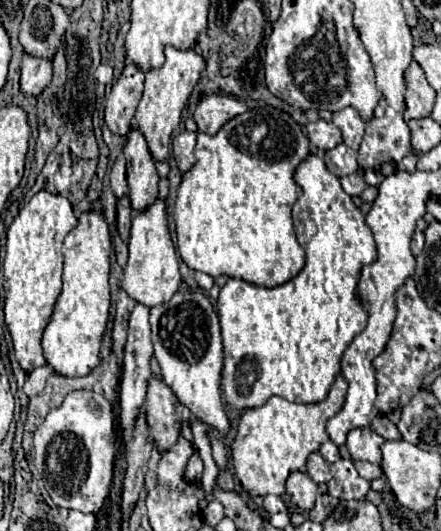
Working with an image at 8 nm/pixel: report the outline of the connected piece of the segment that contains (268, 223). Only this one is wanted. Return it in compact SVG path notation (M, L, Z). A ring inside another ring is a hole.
M265 106L265 108L259 108L259 116L255 110L249 110L249 112L243 112L239 116L235 116L233 120L229 120L215 136L209 136L209 134L199 134L197 138L197 148L195 148L195 156L197 156L197 162L195 166L183 174L183 182L177 190L177 200L175 200L175 212L173 212L173 218L175 218L175 224L177 224L177 248L179 248L179 254L183 258L183 262L193 268L193 270L199 270L199 272L205 272L213 278L225 274L229 278L239 278L239 280L245 280L249 284L255 284L255 286L263 286L263 288L275 288L275 286L281 286L285 284L287 280L295 278L303 266L305 266L305 250L301 248L301 244L297 242L295 238L295 230L293 230L293 220L291 220L291 208L295 204L295 200L299 198L299 184L295 184L295 168L309 156L311 148L309 148L309 140L307 136L301 132L301 126L283 110L277 110L273 106Z

